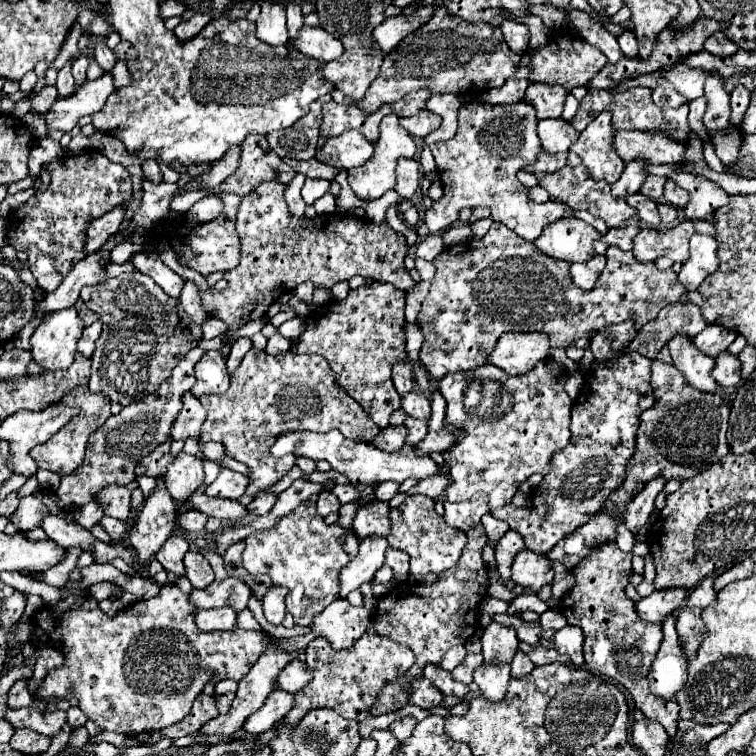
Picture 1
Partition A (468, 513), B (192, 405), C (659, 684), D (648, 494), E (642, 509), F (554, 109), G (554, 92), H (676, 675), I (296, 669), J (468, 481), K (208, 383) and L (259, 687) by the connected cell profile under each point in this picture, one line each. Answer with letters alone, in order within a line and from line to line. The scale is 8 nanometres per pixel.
A
B
C H
D E
F G
I
J
K
L

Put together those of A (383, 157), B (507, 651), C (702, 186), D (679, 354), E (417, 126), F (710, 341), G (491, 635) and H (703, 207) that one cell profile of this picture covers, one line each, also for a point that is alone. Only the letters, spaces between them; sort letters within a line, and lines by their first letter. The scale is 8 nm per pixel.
A
B G
C H
D
E
F

